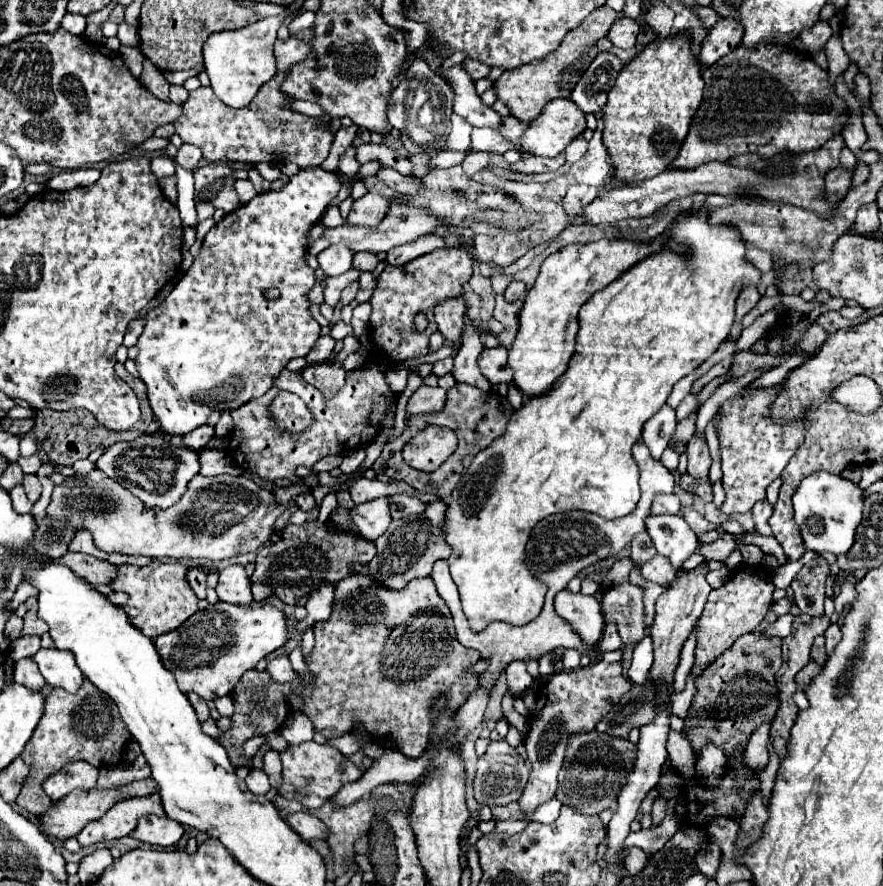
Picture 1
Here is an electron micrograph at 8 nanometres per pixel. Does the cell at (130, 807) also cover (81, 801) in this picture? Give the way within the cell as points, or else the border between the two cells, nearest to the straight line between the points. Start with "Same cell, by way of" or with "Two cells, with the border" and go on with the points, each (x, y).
Two cells, with the border (77, 836), (89, 822), (101, 818), (118, 800), (132, 795), (146, 796), (158, 791)

